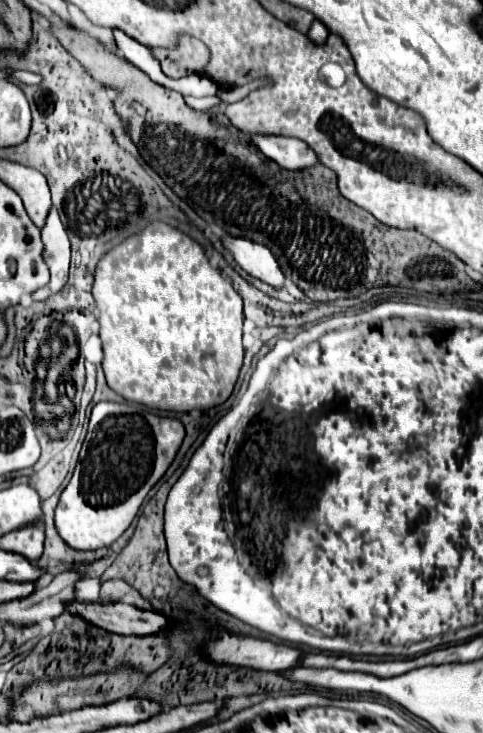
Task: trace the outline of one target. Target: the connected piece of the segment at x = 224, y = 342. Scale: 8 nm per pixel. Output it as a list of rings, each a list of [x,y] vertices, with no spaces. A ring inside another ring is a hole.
[[[164,222],[130,236],[112,248],[96,268],[92,290],[100,310],[104,374],[108,386],[128,402],[166,412],[210,410],[226,402],[242,368],[242,298],[216,268],[210,266],[198,242]]]

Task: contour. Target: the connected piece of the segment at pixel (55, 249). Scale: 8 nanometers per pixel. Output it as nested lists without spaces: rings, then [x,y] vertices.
[[[52,208],[48,216],[48,224],[42,228],[42,242],[44,242],[44,260],[50,268],[50,284],[48,288],[52,294],[60,292],[68,280],[68,266],[70,266],[70,242],[68,234],[58,218],[58,212]]]

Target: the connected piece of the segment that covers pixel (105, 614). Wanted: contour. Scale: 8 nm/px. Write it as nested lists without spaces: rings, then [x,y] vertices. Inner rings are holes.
[[[74,600],[66,604],[66,610],[72,616],[80,616],[86,622],[114,634],[156,634],[166,628],[166,618],[152,610],[138,610],[124,602],[80,602]]]

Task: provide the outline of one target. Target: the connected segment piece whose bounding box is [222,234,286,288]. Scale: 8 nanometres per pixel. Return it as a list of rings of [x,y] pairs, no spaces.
[[[228,234],[222,236],[222,246],[234,256],[234,260],[240,264],[244,272],[250,276],[270,284],[272,288],[282,288],[286,278],[272,256],[272,252],[256,242],[250,242],[246,238],[232,238]]]

